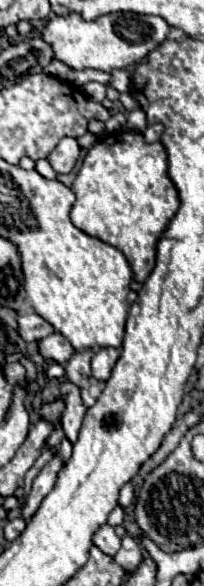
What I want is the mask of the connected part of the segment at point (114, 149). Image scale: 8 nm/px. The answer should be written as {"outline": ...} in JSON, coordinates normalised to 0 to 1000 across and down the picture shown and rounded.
{"outline":[[[574,224],[485,237],[407,271],[358,312],[377,336],[348,377],[407,398],[574,422],[632,445],[662,476],[711,480],[760,456],[770,411],[877,357],[877,333],[819,299],[819,261],[799,247],[711,244],[672,224]]]}

